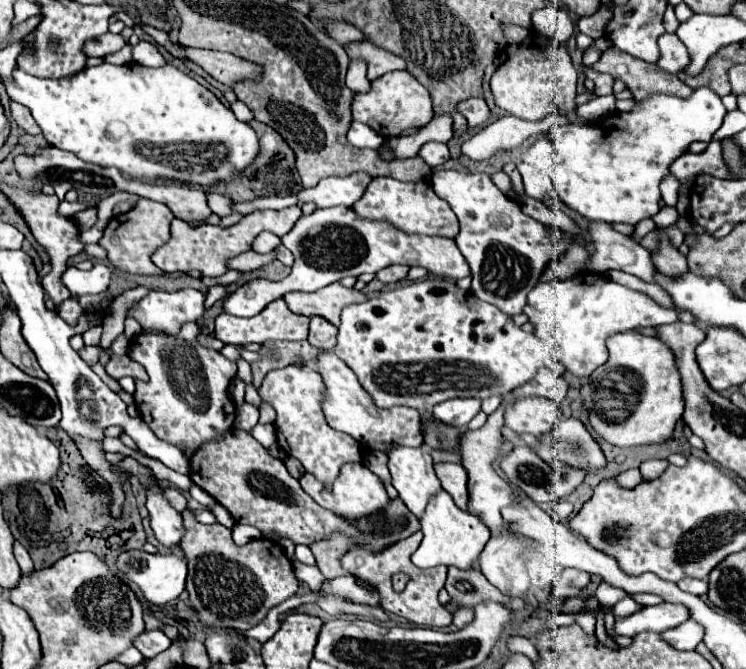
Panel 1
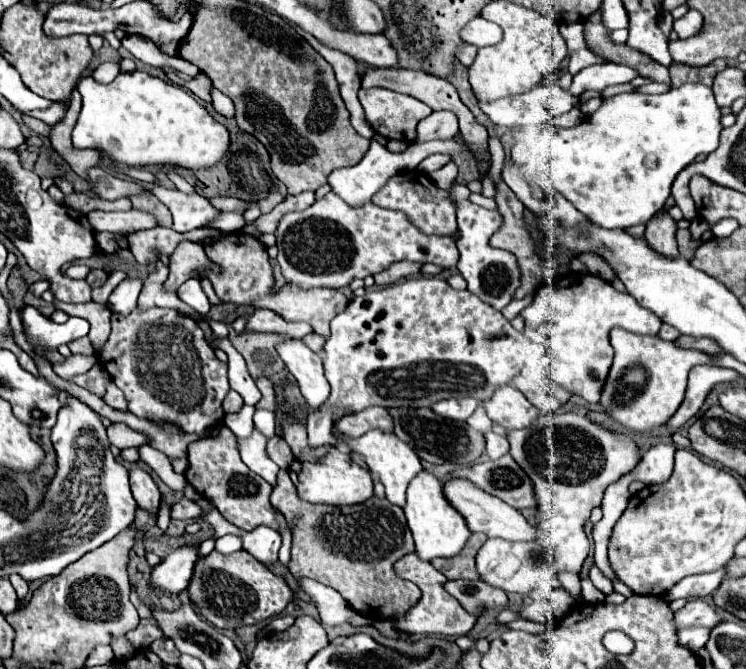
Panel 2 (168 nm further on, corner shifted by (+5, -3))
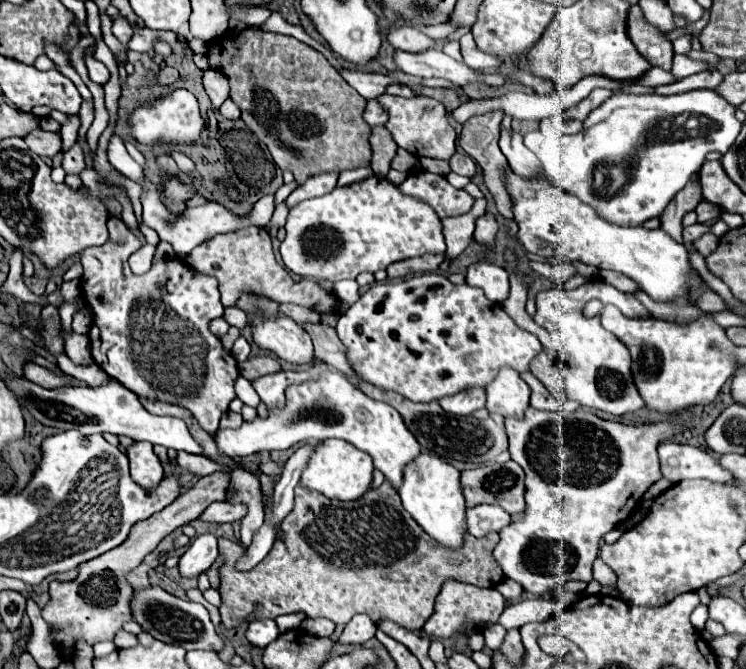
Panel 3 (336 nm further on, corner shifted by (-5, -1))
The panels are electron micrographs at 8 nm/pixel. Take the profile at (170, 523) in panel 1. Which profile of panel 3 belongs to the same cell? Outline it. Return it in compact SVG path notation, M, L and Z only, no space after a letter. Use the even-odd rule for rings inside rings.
M133 443L127 449L127 457L129 457L133 481L139 483L143 489L155 489L163 479L163 467L157 455L153 453L153 445Z

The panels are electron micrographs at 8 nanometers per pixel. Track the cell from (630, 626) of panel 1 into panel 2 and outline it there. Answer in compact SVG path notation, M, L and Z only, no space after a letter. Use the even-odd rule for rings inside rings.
M689 599L683 609L675 611L673 623L677 629L681 627L715 627L721 621L721 615L703 599Z

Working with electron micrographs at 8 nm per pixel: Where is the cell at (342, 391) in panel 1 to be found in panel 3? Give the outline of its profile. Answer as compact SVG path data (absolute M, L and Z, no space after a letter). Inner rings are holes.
M255 311L249 319L251 335L257 347L275 353L279 359L289 363L311 363L313 361L313 343L311 337L287 315L265 317Z

